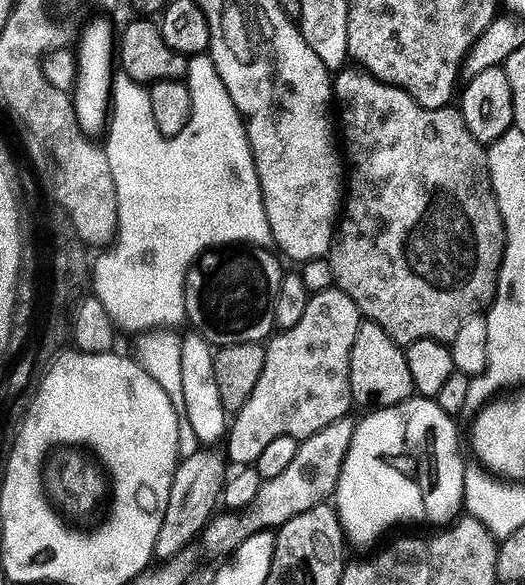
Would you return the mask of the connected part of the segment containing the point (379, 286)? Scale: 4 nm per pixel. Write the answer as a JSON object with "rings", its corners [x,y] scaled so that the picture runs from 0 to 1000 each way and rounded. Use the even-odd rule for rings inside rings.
{"rings":[[[657,118],[638,135],[638,169],[646,178],[646,231],[653,239],[653,265],[661,274],[661,338],[653,347],[653,366],[638,397],[634,427],[623,441],[636,467],[640,496],[661,501],[669,515],[688,530],[701,550],[722,556],[737,576],[745,576],[766,593],[781,593],[790,583],[836,583],[863,588],[882,556],[907,538],[922,540],[937,525],[947,506],[947,482],[954,455],[962,444],[966,417],[962,414],[962,379],[947,349],[947,333],[939,313],[931,308],[928,258],[890,221],[890,207],[876,188],[861,181],[834,190],[798,179],[775,157],[743,142],[726,142],[693,118]]]}

